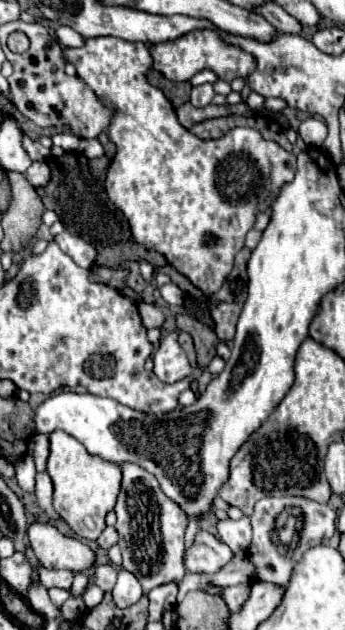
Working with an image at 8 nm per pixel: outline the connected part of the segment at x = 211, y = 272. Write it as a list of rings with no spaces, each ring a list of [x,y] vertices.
[[[92,37],[86,39],[84,47],[64,49],[64,55],[76,67],[78,77],[114,111],[108,137],[116,145],[116,155],[106,175],[106,193],[128,219],[134,241],[162,253],[206,297],[214,295],[232,271],[234,255],[244,247],[246,233],[254,227],[256,215],[268,211],[282,185],[296,175],[296,157],[276,141],[266,141],[256,129],[248,127],[236,127],[216,141],[202,141],[192,135],[178,123],[176,111],[166,95],[146,81],[152,55],[144,43],[130,43],[118,37]]]

